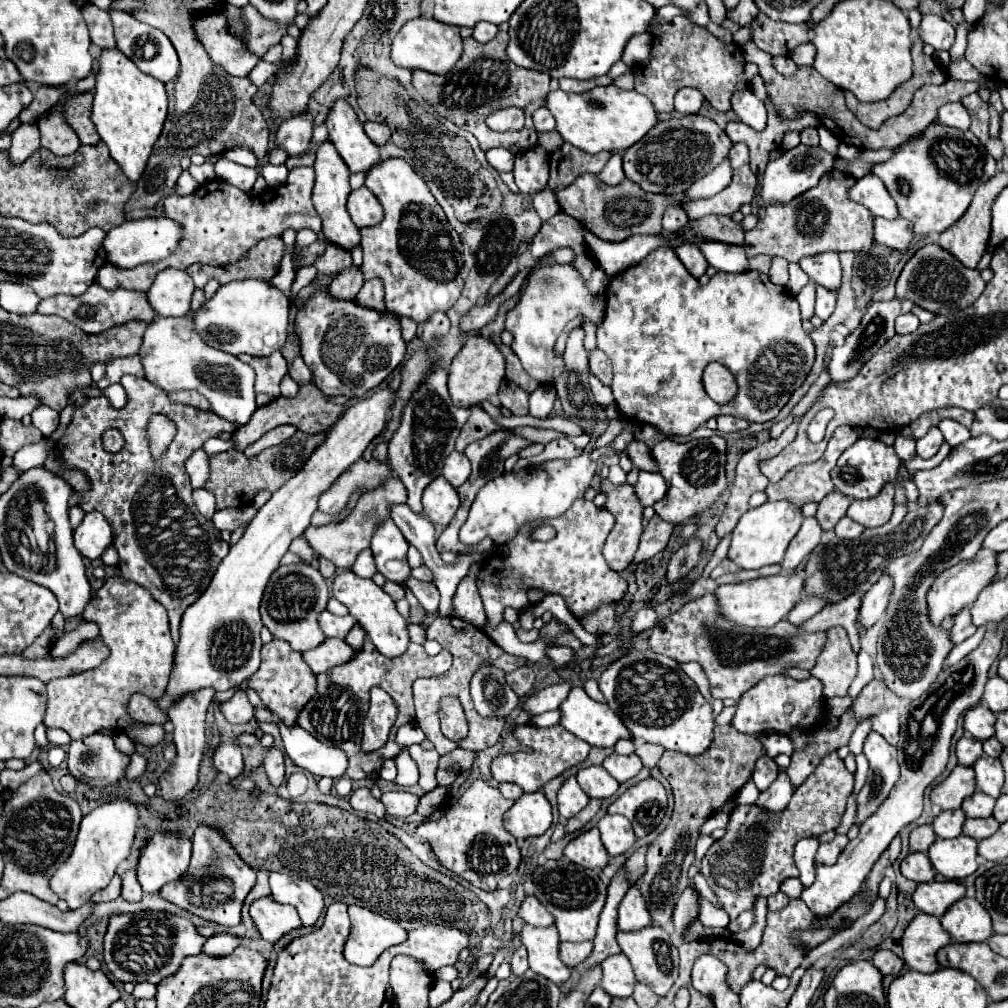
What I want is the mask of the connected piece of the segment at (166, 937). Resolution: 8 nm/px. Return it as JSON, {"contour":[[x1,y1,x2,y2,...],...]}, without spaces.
{"contour":[[133,912,115,914,109,920,105,934,105,962,109,972,121,982,151,982,159,984,163,978,173,976,187,956,203,950,205,936,197,932,191,920,167,912]]}

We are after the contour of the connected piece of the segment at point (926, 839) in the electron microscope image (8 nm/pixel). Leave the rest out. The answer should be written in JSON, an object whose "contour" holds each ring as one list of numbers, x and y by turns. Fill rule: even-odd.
{"contour":[[919,826,911,832,911,850,913,852,927,852,929,846,935,842,935,832,931,826]]}

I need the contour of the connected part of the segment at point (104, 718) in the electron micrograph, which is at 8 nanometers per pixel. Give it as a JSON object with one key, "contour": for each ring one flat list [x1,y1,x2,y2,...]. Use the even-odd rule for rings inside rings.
{"contour":[[119,578,107,580,93,596,93,602,85,606,83,618,99,624,99,636,111,648,111,654,95,670,47,682,49,702,43,720,45,726,61,728,73,740,95,734,103,728,111,732,129,730,135,724,127,712,131,694,141,692,151,700,159,700,167,688,175,650,167,610,159,606,143,586,127,584]]}

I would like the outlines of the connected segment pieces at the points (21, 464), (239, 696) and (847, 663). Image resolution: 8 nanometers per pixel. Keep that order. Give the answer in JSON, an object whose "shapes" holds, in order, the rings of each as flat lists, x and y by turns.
{"shapes":[[[43,438,39,444,31,444,31,446,21,448,13,456,13,466,17,464,17,468,21,468,21,470,31,470,31,468,43,466,49,452,51,452,51,448,47,446,47,440]],[[237,690,235,696,227,702,221,702,219,708,227,722,249,722,253,718,253,706,243,690]],[[841,626,829,628,827,630,827,642,825,642,825,646,823,646,823,650,821,650,821,654,817,658,817,664,811,668,809,674,821,680,823,696,825,698,833,698,833,696,845,696,847,694,847,688,853,682,855,672,857,672,857,656,851,650,851,644,849,644,845,628,841,628]]]}

